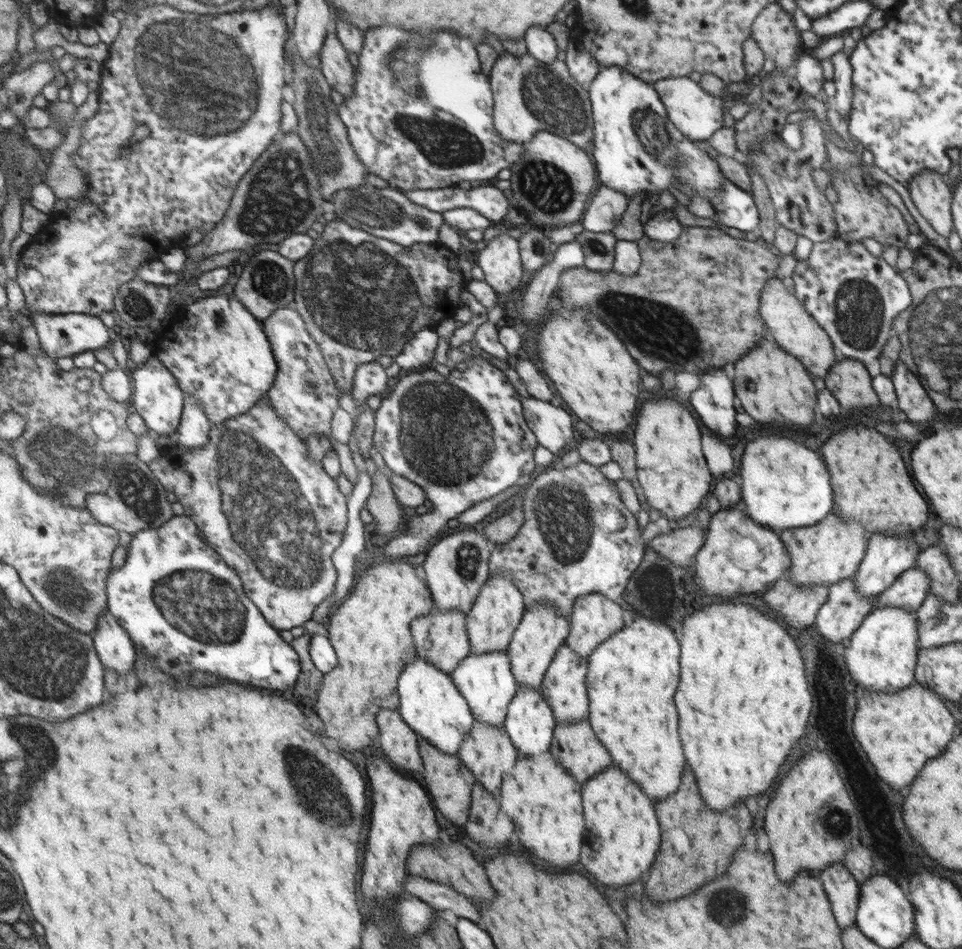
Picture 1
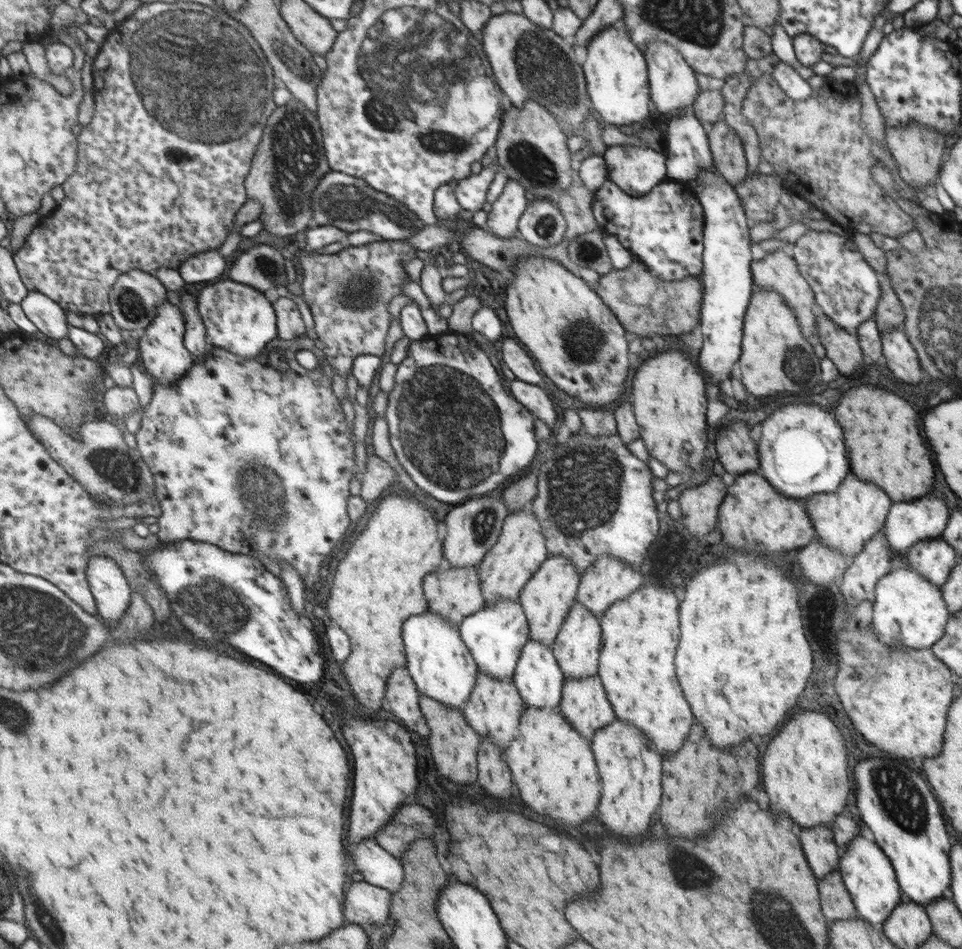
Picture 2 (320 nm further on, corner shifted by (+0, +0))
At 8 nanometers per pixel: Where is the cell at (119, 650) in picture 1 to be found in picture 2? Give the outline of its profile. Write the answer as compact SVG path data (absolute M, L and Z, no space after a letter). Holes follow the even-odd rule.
M94 556L88 568L88 580L98 602L101 620L109 626L121 622L131 604L132 591L125 571L110 556Z

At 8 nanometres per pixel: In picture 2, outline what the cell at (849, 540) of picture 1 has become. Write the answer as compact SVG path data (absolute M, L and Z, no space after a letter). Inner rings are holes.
M857 475L847 476L847 480L833 492L819 493L805 501L806 512L814 528L815 539L825 546L842 552L849 559L860 552L862 546L886 522L891 499L871 481L863 481Z

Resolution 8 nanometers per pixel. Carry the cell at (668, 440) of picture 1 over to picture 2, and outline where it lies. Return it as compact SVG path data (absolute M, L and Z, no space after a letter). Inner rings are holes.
M673 346L673 350L659 352L653 358L643 360L636 369L631 380L632 411L639 429L639 436L646 446L647 452L656 458L669 473L681 475L681 482L689 476L697 476L703 464L703 450L707 444L705 438L705 382L699 370L695 370L693 360L689 360L681 350Z

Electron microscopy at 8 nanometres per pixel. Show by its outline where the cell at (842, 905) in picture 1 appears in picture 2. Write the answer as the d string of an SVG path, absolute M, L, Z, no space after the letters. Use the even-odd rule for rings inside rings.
M827 826L802 828L799 832L803 840L803 852L807 852L807 864L814 869L815 877L825 878L831 871L837 871L837 846L831 840L831 832Z

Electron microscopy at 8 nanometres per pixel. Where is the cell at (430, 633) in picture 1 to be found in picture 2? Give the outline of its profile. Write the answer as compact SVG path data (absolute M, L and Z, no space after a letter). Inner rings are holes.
M445 566L439 571L431 571L431 576L427 576L427 584L422 584L422 588L427 588L428 611L447 619L451 624L457 625L471 614L479 612L485 604L480 588L478 567L451 567Z

